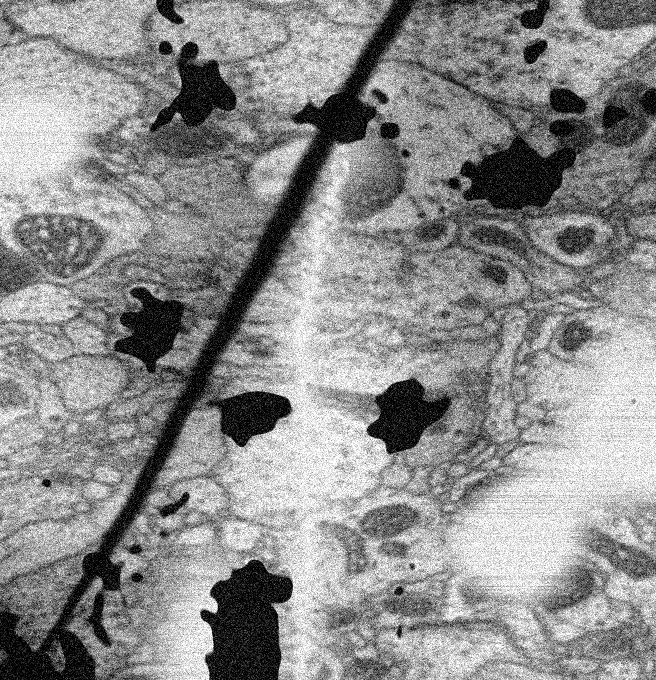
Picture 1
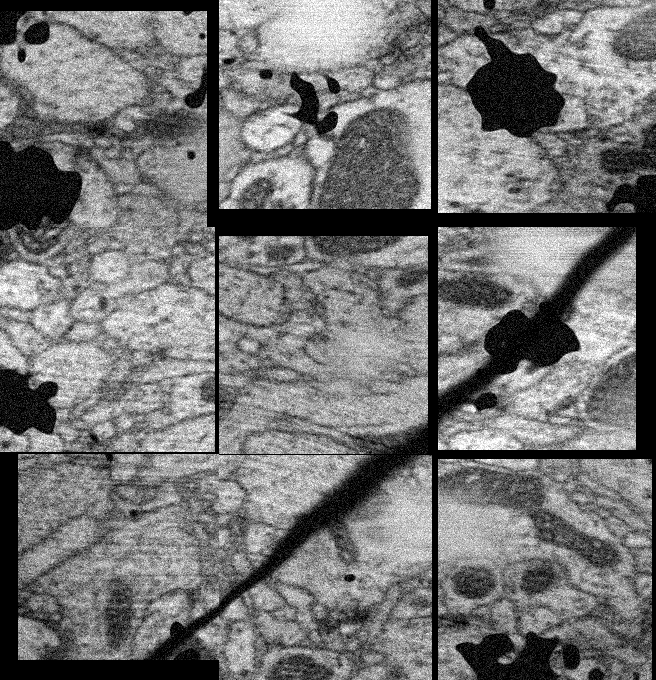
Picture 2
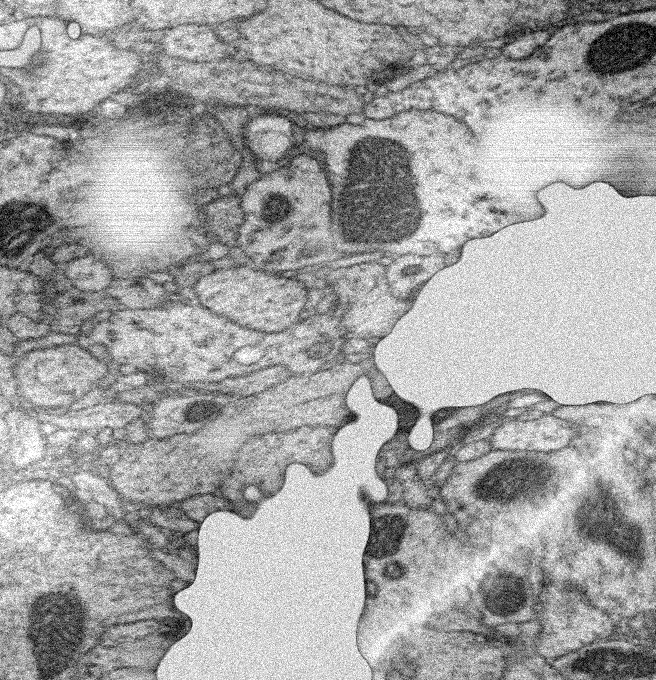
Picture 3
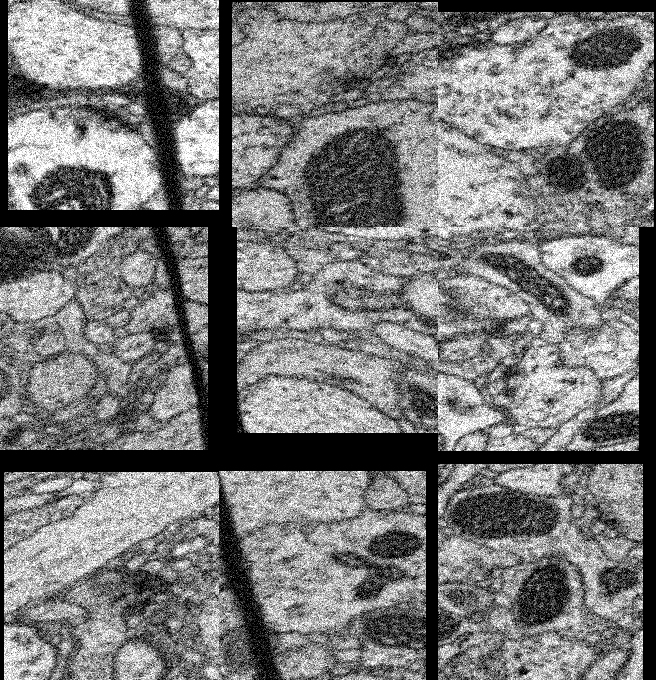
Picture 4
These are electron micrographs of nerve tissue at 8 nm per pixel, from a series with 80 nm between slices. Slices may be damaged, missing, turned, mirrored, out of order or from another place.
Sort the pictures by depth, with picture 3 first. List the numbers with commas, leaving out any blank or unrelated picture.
3, 2, 1, 4

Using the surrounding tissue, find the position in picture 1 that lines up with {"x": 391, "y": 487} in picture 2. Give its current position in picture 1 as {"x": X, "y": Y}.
{"x": 418, "y": 508}

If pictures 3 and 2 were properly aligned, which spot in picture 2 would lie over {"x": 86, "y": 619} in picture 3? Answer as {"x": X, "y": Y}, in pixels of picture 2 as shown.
{"x": 141, "y": 593}

